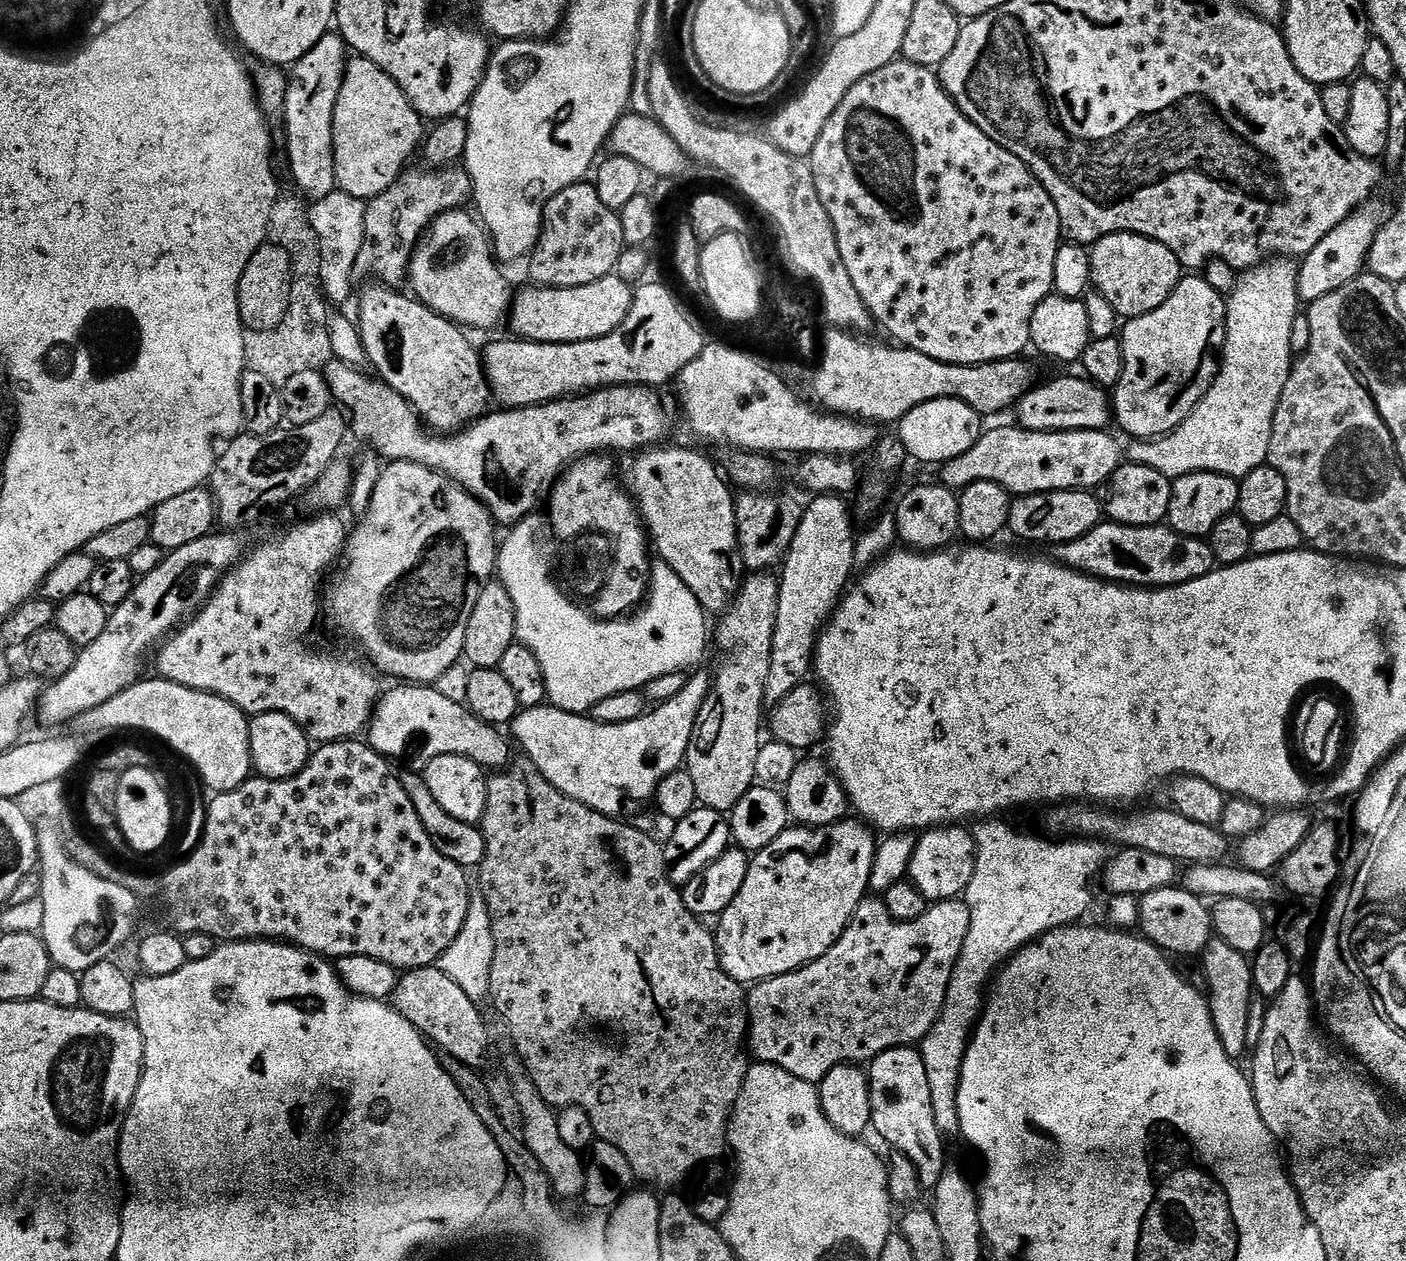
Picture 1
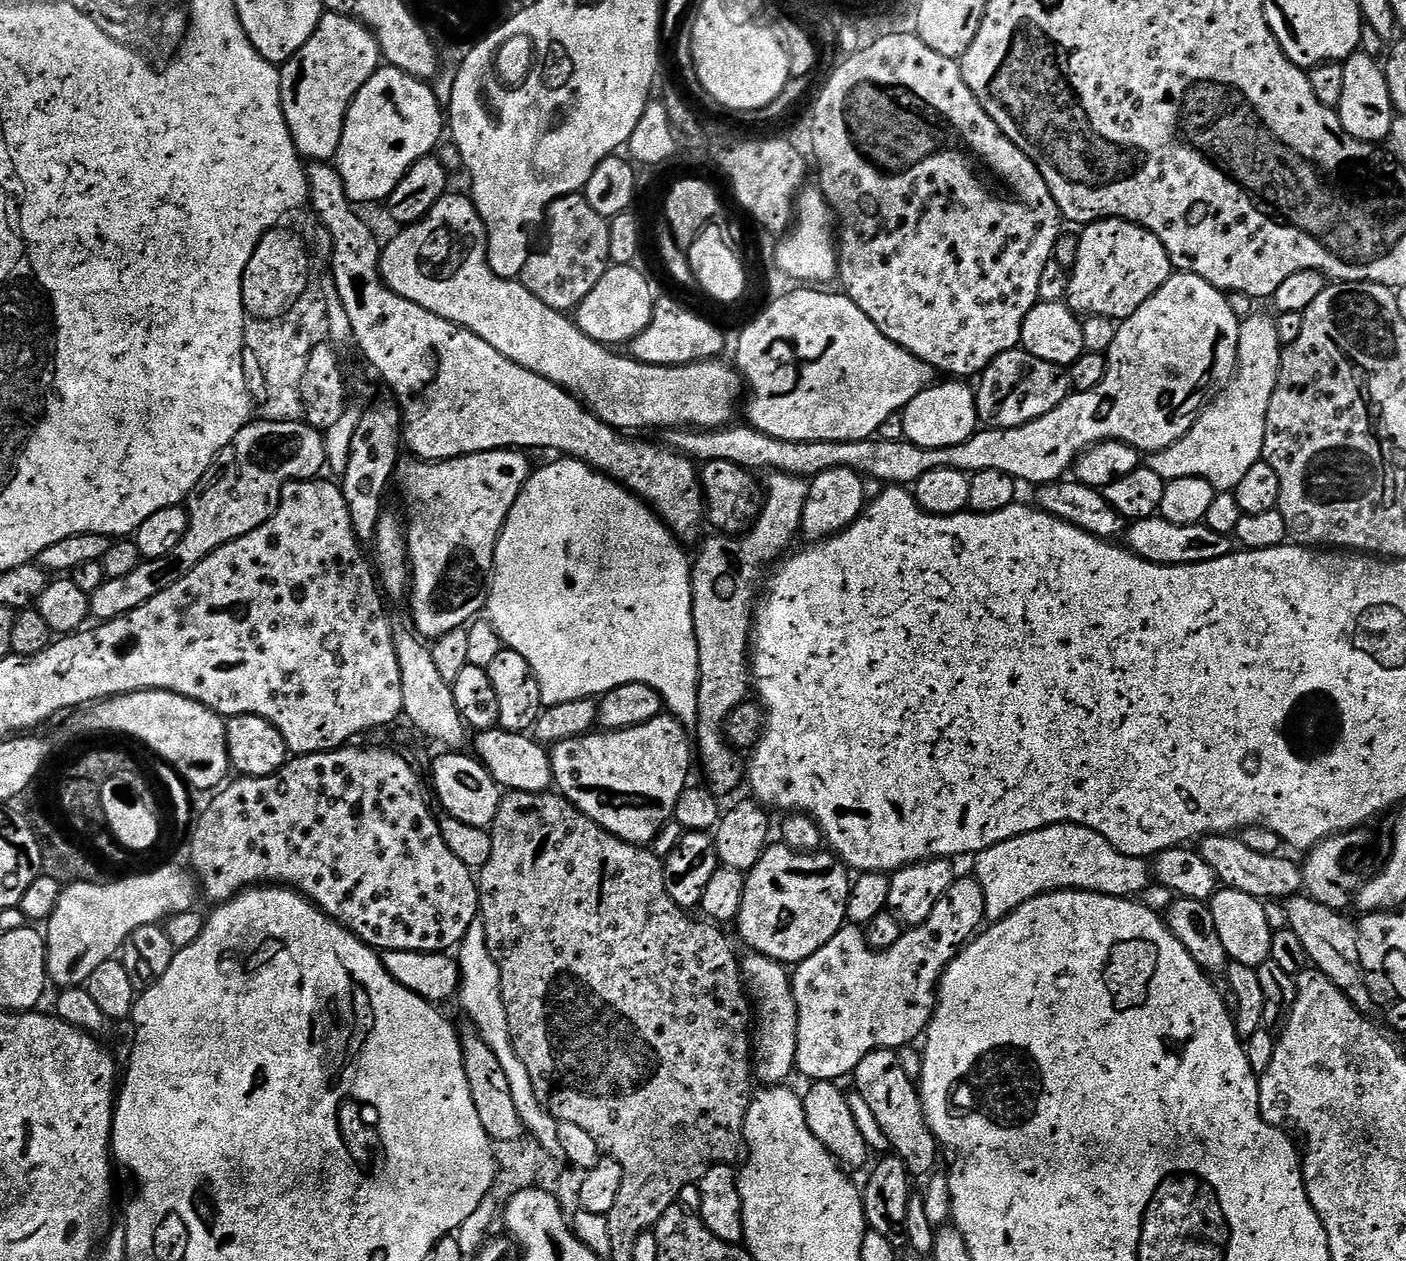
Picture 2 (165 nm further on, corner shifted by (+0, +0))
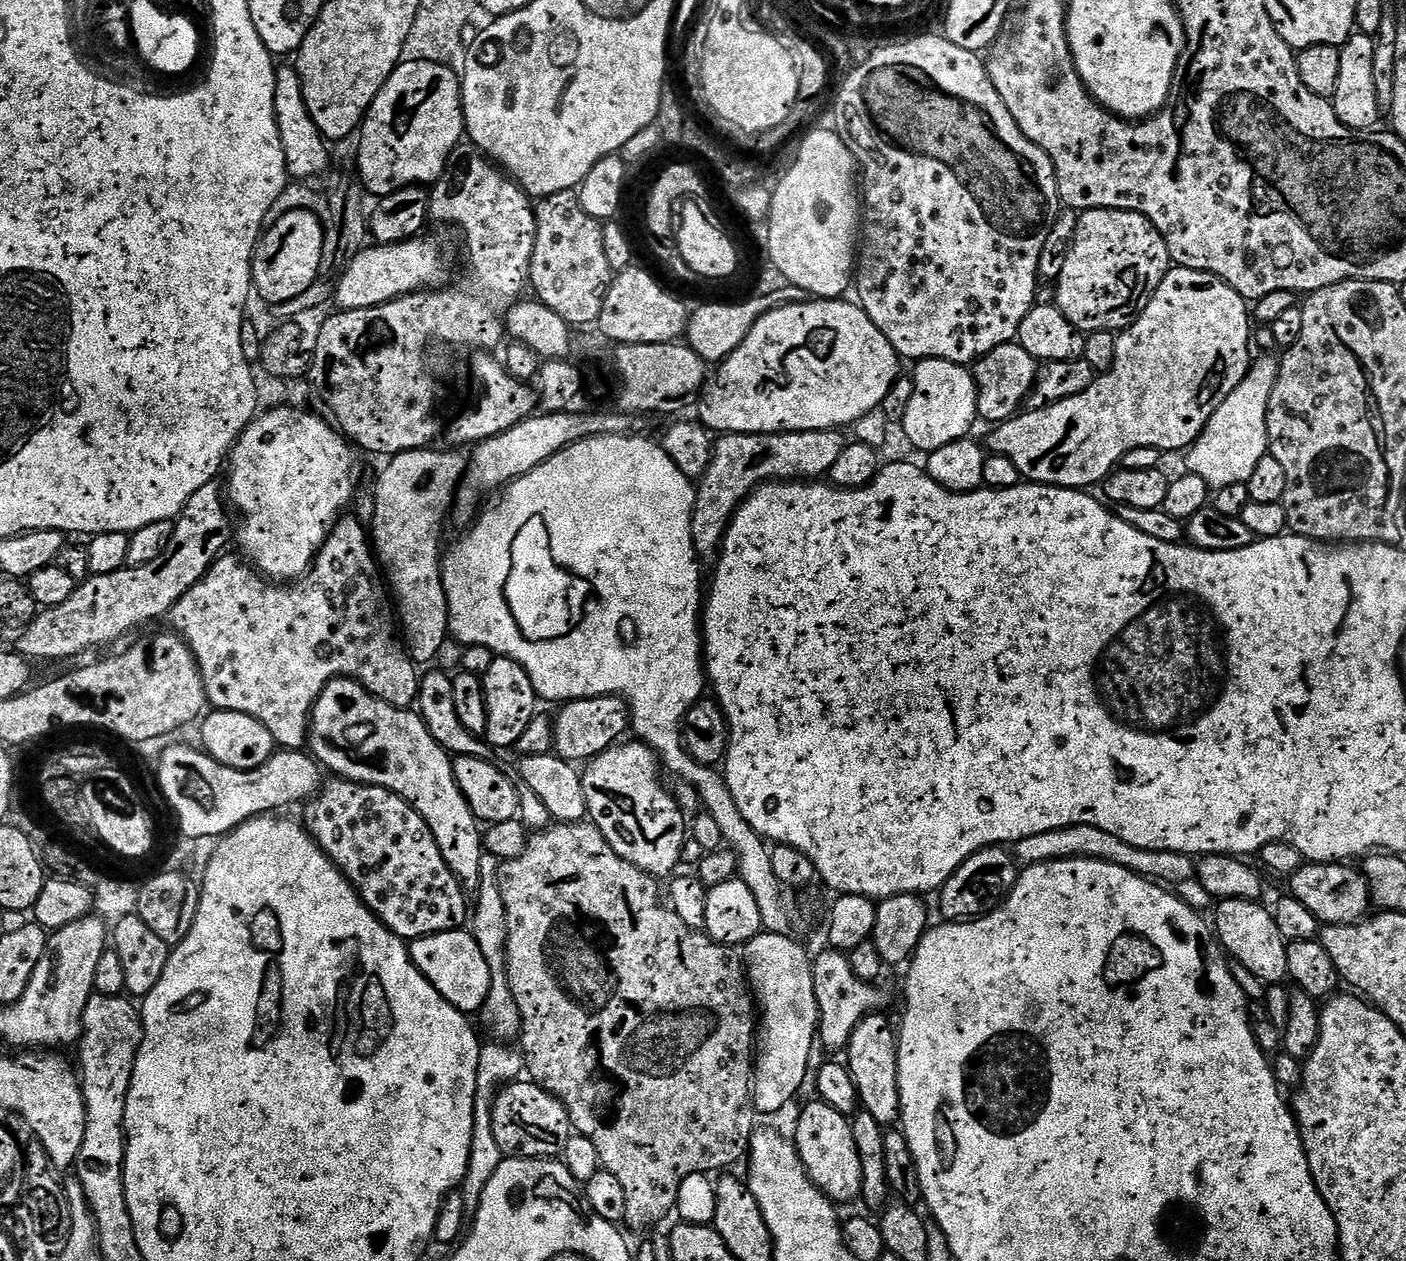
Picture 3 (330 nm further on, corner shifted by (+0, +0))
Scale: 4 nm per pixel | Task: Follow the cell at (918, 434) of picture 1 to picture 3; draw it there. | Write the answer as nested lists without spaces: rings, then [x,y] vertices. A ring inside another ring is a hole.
[[[921,360],[915,365],[916,376],[912,380],[913,397],[906,406],[902,421],[910,441],[921,453],[927,454],[942,446],[950,446],[950,442],[963,440],[969,435],[972,423],[977,423],[976,411],[976,377],[963,364],[955,364],[949,360]]]

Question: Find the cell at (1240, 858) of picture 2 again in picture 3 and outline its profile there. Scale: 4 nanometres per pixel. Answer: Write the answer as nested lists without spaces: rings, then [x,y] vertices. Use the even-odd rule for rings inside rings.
[[[1306,862],[1294,873],[1287,877],[1290,896],[1306,906],[1314,918],[1321,925],[1350,925],[1360,922],[1369,915],[1370,893],[1368,891],[1368,880],[1363,871],[1356,872],[1344,862],[1335,864],[1317,864]]]

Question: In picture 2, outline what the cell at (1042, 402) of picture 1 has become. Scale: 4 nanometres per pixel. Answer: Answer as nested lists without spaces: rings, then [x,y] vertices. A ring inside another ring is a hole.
[[[1023,350],[1002,353],[984,369],[979,380],[980,385],[974,388],[976,411],[989,428],[1017,428],[1026,422],[1034,422],[1042,418],[1042,414],[1050,414],[1050,410],[1058,407],[1070,394],[1070,380],[1061,365],[1051,364]]]

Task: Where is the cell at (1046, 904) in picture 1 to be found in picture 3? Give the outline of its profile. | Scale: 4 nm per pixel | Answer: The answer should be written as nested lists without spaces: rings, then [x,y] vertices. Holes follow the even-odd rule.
[[[1075,824],[1069,828],[1050,830],[1046,834],[1034,834],[1030,838],[1022,838],[1014,845],[1014,856],[1021,865],[1041,864],[1047,860],[1073,860],[1085,856],[1091,860],[1105,860],[1114,862],[1134,874],[1144,876],[1153,882],[1163,882],[1168,886],[1184,884],[1188,879],[1195,877],[1198,864],[1193,857],[1184,852],[1170,850],[1142,850],[1138,846],[1130,846],[1122,842],[1122,838],[1114,838],[1114,834],[1106,834],[1106,830],[1098,830],[1098,826]]]

